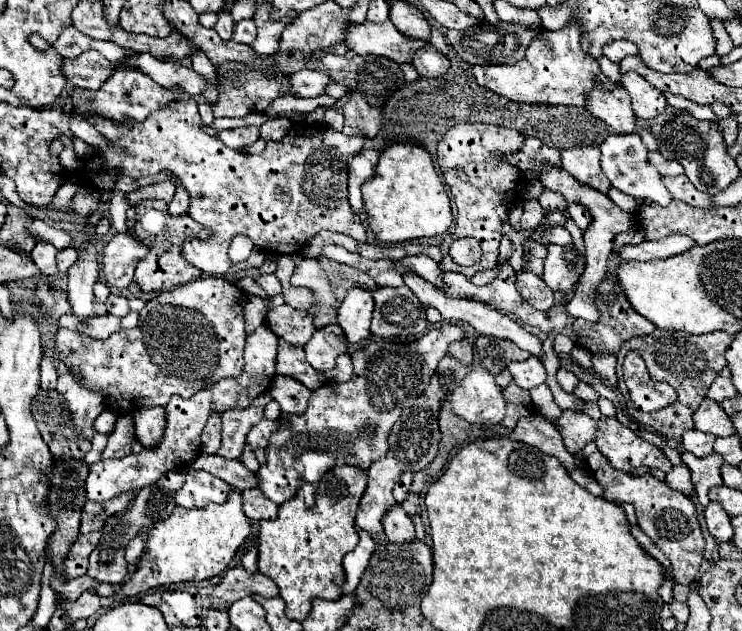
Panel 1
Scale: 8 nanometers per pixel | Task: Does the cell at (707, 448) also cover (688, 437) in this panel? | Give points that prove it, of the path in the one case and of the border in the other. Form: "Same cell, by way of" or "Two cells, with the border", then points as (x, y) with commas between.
Same cell, by way of (697, 449)

